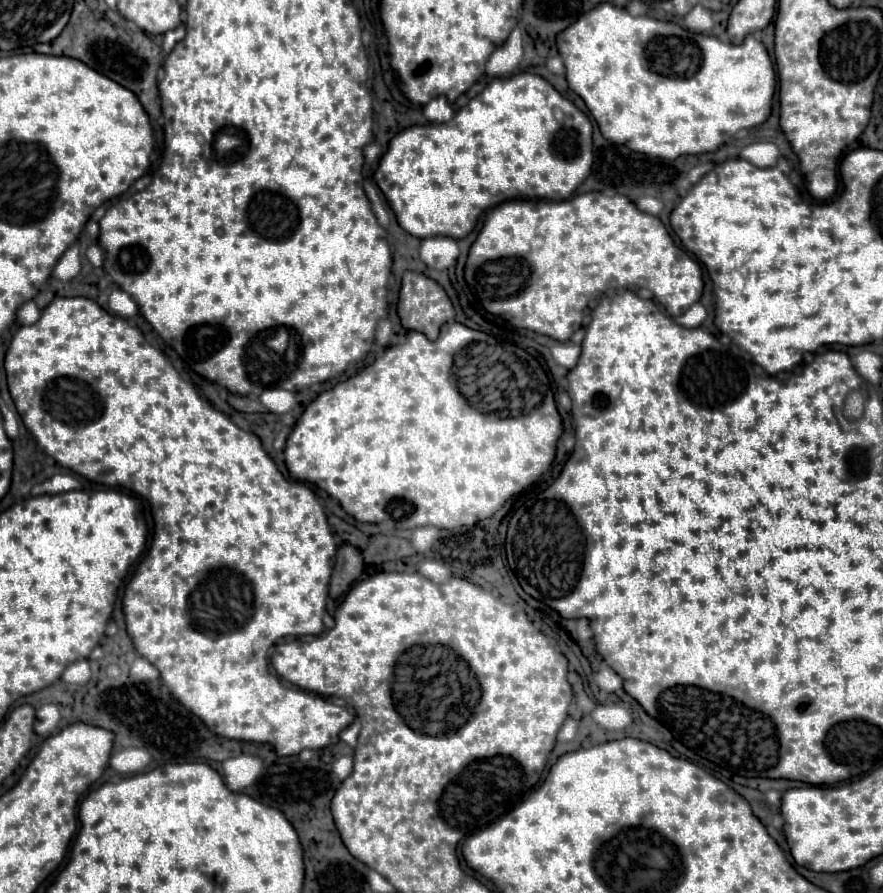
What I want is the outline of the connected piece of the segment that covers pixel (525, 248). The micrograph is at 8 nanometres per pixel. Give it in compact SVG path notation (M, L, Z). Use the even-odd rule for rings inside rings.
M585 193L585 195L577 195L575 199L567 199L567 201L507 201L507 203L501 203L497 207L493 207L487 215L485 215L485 221L483 221L483 227L475 239L475 243L471 245L469 249L469 257L467 257L467 263L465 263L465 281L469 285L469 289L473 291L473 295L477 297L477 301L483 305L483 309L495 317L501 317L505 319L507 323L515 325L515 327L521 327L521 329L529 329L529 331L535 331L535 333L541 333L541 335L547 335L547 337L553 337L557 341L567 341L579 327L581 327L581 321L583 321L583 309L587 307L589 299L597 297L595 293L605 293L607 289L615 287L645 287L649 289L655 299L667 309L669 315L681 315L685 313L693 303L699 301L701 297L701 291L703 291L703 277L701 277L701 267L697 261L693 261L689 257L687 251L675 247L671 235L667 233L665 225L653 217L653 215L647 215L647 213L641 213L627 197L623 195L613 195L613 197L607 197L607 195L601 195L601 193Z

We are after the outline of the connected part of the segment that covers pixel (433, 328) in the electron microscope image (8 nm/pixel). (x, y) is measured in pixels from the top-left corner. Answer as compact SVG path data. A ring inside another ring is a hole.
M407 271L401 279L401 291L399 291L399 303L397 303L397 313L401 319L401 325L405 331L419 331L423 333L429 341L435 341L439 335L439 327L455 317L455 309L445 295L443 287L437 285L433 279L425 277L423 273Z

